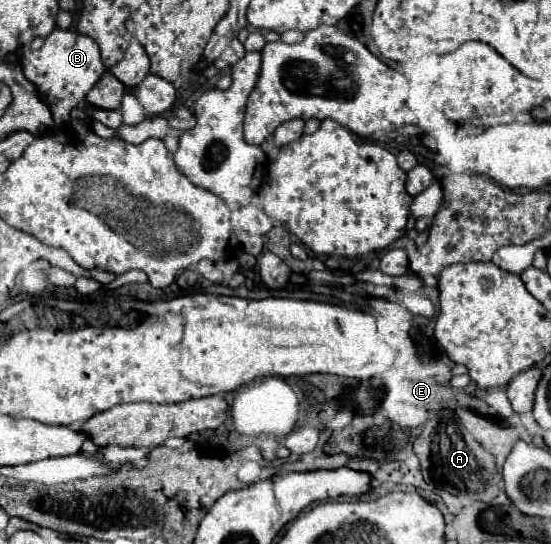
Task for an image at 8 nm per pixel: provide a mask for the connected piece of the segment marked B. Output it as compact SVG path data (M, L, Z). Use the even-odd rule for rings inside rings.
M55 27L53 33L45 37L41 49L27 49L23 53L23 71L25 77L31 83L35 83L39 91L45 91L49 107L53 107L53 121L55 125L61 125L69 119L71 109L85 99L85 95L93 89L97 79L101 79L101 75L107 69L101 61L101 53L95 39L91 39L89 35L81 35L77 31Z

